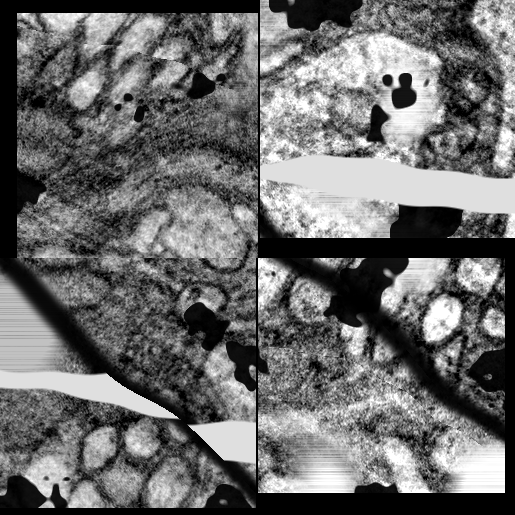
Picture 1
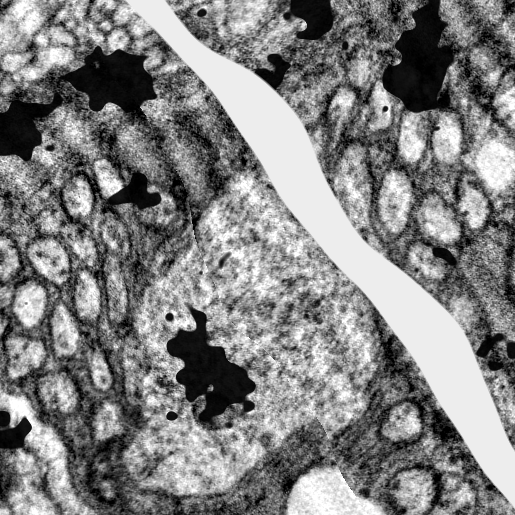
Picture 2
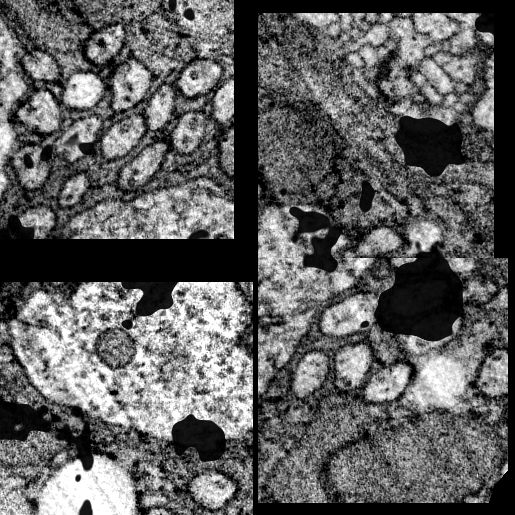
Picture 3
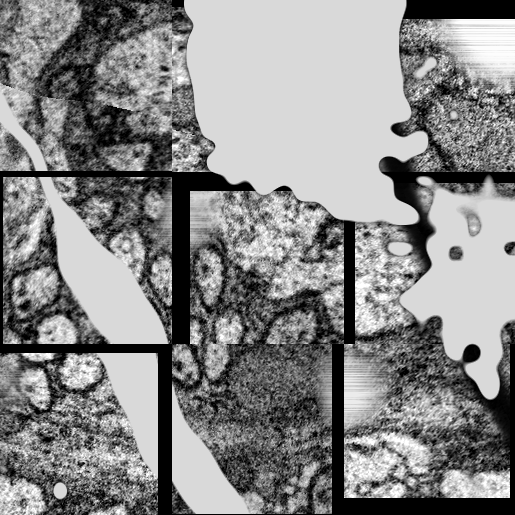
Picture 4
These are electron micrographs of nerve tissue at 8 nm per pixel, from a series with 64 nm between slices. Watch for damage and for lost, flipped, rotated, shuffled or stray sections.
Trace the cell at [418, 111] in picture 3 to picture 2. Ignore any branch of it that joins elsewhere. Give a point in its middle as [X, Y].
[248, 9]

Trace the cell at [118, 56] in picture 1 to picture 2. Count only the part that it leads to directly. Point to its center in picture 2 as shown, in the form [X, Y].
[377, 113]

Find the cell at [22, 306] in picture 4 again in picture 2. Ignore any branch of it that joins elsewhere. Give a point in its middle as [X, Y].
[25, 355]

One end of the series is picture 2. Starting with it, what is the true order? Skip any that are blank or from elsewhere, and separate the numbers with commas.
2, 3, 4, 1

